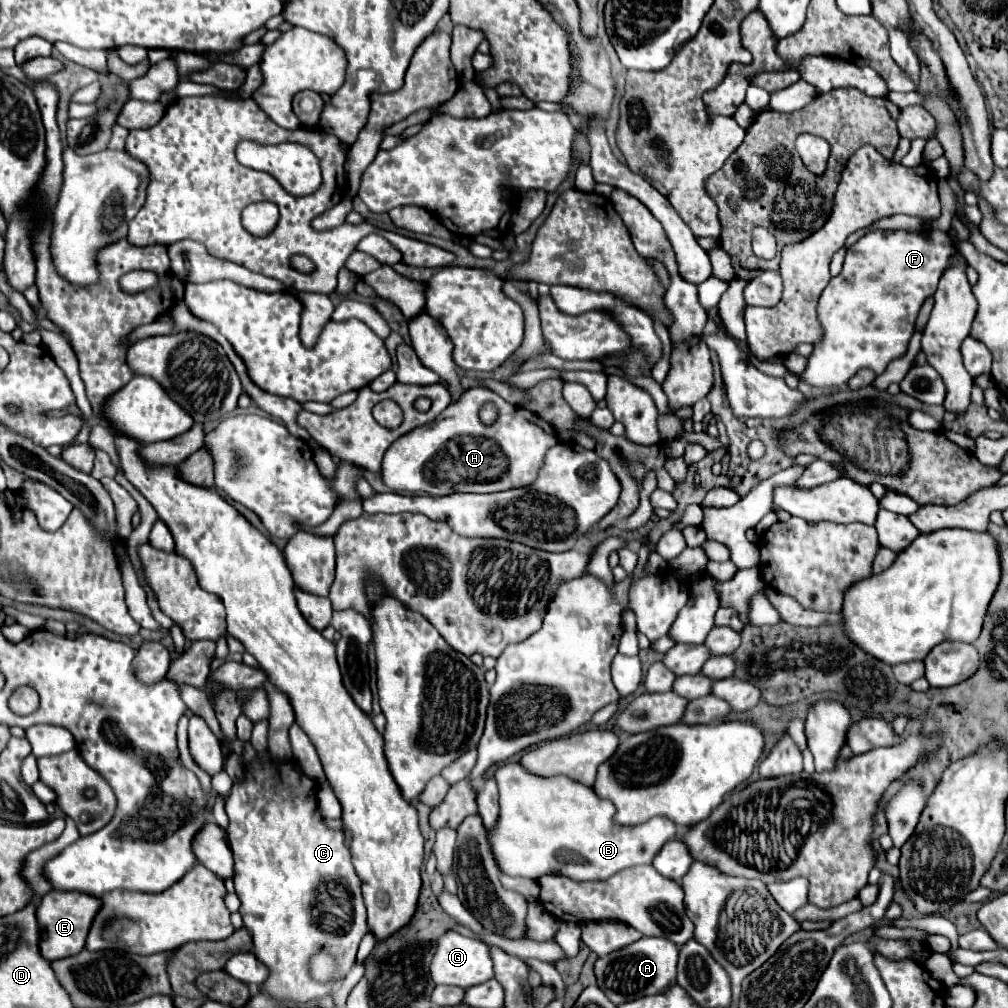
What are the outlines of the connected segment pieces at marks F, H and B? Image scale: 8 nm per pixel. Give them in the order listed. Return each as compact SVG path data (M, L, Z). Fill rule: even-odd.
M876 230L860 238L848 248L842 272L834 276L820 294L818 320L824 336L820 342L812 344L814 350L808 356L806 368L796 376L816 388L840 390L864 368L872 370L876 376L882 374L892 360L906 354L918 312L924 300L936 292L938 280L954 252L952 240L942 232L936 268L936 230L928 238L904 230Z
M476 386L466 390L462 398L450 404L434 422L402 434L384 454L382 480L394 492L424 492L430 496L444 496L452 492L502 492L510 488L522 488L538 478L546 452L556 444L556 430L540 416L512 406L484 386ZM486 402L492 402L498 410L498 418L492 424L480 424L480 410Z
M506 762L496 770L494 778L500 790L500 814L496 826L488 830L488 844L492 856L496 858L496 864L508 876L522 876L536 880L544 874L556 872L572 880L606 880L624 868L652 864L660 848L676 834L676 824L672 824L668 818L652 818L650 822L640 826L616 824L612 820L616 808L610 800L598 798L592 788L574 782L566 776L538 778L526 772L520 764Z

